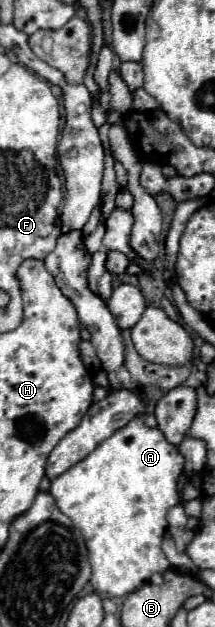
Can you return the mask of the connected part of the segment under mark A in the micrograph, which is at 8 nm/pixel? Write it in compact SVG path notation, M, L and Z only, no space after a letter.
M135 417L99 443L83 461L51 481L49 491L57 507L83 533L95 591L125 597L147 583L153 573L165 573L171 567L161 543L167 511L179 503L177 477L183 463L183 455L167 443L159 429L151 429L141 417Z

